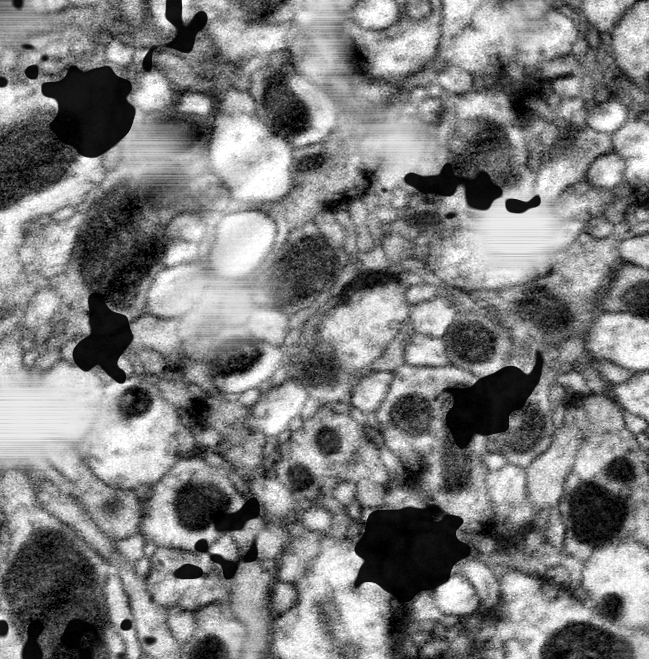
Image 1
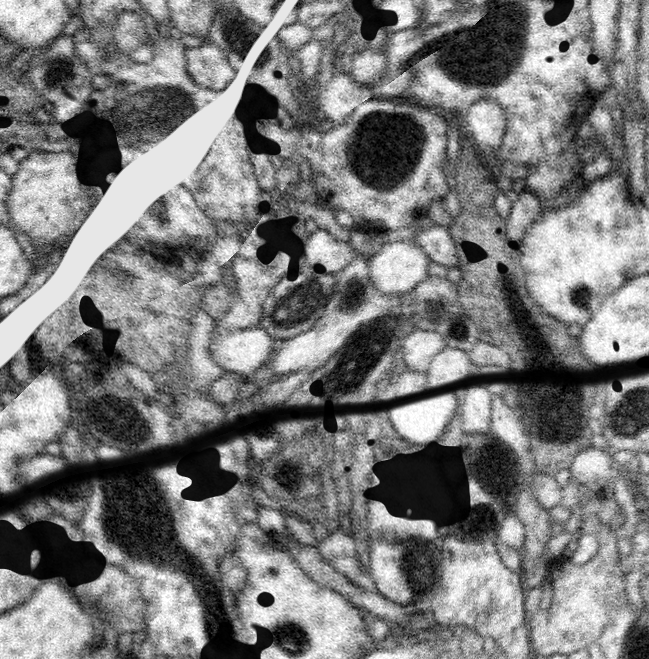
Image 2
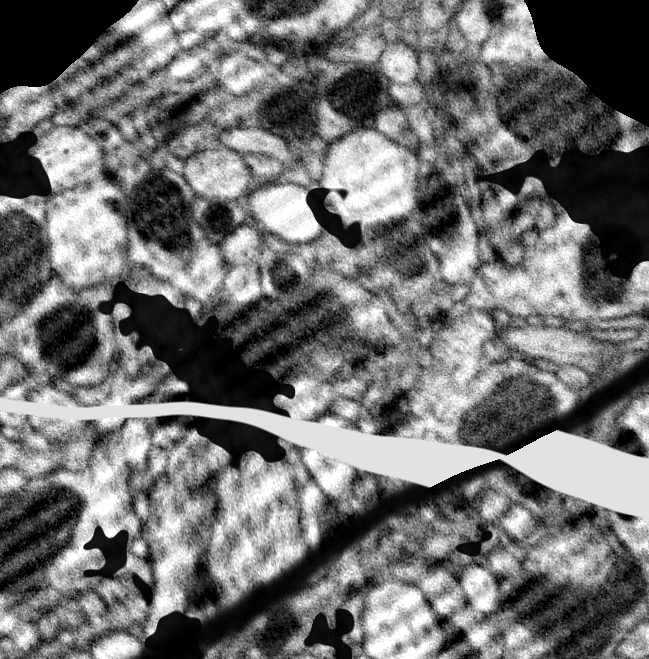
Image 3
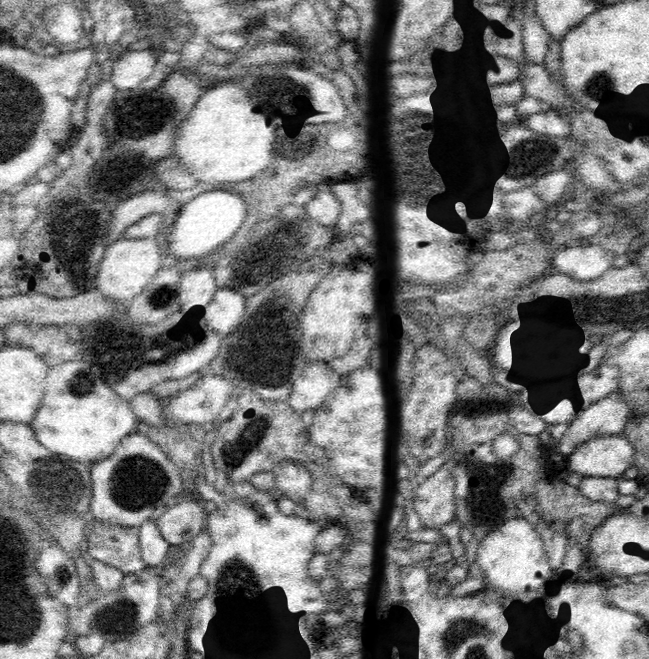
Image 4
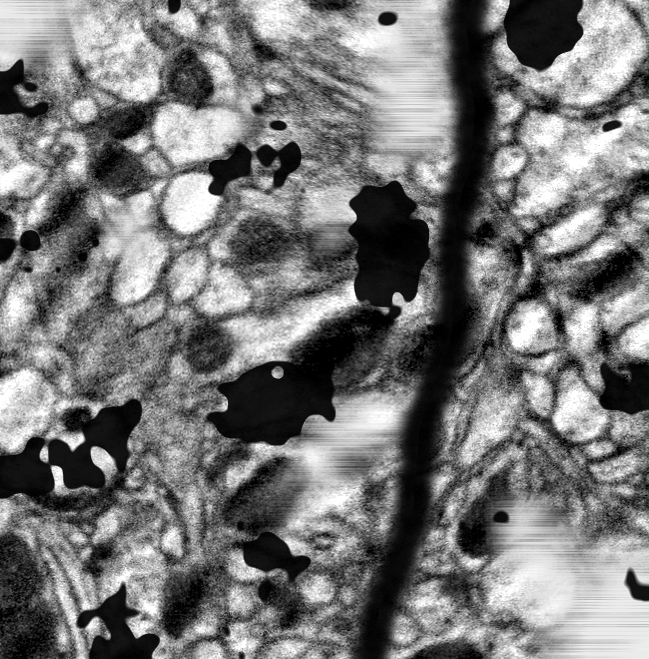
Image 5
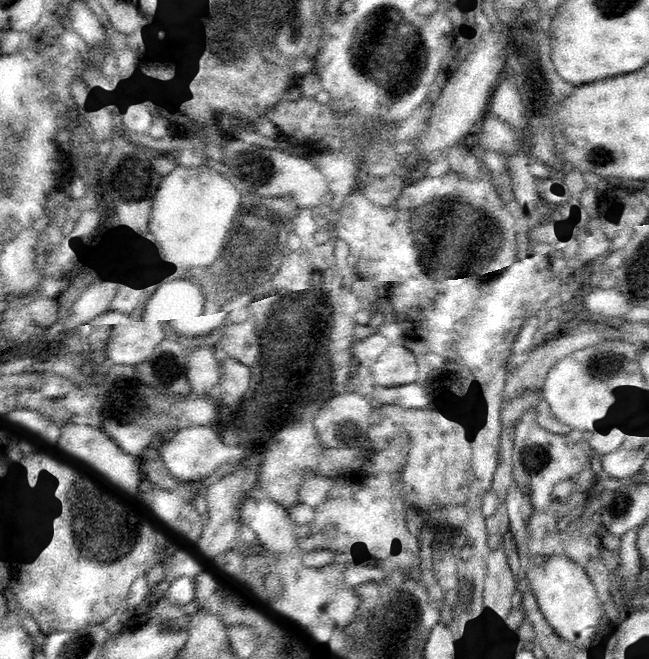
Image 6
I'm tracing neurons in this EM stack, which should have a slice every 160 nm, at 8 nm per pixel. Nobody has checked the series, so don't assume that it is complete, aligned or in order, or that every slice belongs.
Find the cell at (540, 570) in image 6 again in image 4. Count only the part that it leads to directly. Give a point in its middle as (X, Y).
(510, 553)

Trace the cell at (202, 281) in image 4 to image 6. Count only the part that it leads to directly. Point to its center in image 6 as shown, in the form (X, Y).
(202, 370)

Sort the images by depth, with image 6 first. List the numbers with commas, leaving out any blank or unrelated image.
6, 3, 4, 1, 5, 2

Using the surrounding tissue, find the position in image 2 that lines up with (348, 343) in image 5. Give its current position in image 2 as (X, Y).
(348, 304)

